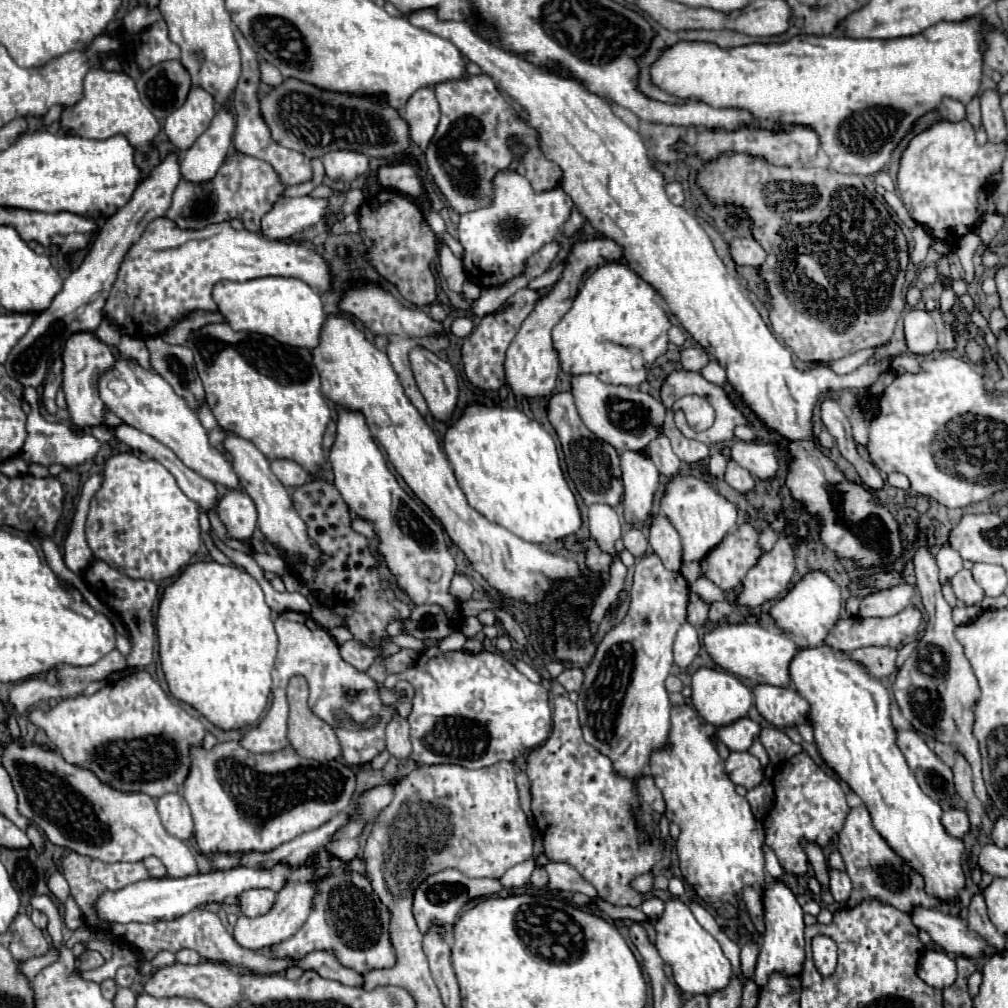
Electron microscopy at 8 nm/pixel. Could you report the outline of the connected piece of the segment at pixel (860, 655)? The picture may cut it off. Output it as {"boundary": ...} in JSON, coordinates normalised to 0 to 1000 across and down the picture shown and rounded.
{"boundary":[[[857,642],[843,648],[843,652],[853,658],[865,672],[875,674],[889,664],[889,646],[883,642]]]}

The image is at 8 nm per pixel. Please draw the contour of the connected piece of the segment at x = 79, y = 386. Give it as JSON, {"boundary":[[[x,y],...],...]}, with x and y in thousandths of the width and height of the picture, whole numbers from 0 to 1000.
{"boundary":[[[79,328],[79,330],[69,332],[69,336],[65,338],[62,358],[63,358],[63,392],[65,392],[67,410],[69,410],[73,424],[83,426],[89,422],[101,422],[105,402],[97,394],[95,380],[97,380],[99,372],[105,370],[105,366],[109,366],[115,358],[111,346],[105,340],[101,340],[93,330]]]}

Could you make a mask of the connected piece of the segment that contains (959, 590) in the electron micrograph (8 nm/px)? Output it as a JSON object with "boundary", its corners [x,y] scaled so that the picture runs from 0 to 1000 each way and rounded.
{"boundary":[[[954,564],[950,566],[946,572],[944,572],[944,584],[946,584],[946,590],[952,598],[956,600],[968,600],[974,596],[976,592],[976,586],[974,582],[970,582],[970,578],[966,578],[966,572],[962,566]]]}

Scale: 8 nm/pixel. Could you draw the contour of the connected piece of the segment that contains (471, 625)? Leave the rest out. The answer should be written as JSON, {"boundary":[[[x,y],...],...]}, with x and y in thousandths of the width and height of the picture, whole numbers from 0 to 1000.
{"boundary":[[[462,612],[456,626],[462,630],[462,632],[472,632],[476,626],[478,626],[478,618],[472,614],[472,612]]]}

